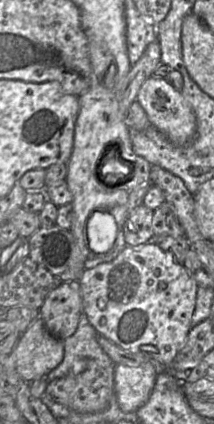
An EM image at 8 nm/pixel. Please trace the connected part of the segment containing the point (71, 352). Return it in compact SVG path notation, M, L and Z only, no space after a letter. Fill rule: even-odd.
M82 314L77 330L70 337L63 340L64 356L62 362L44 378L47 383L69 374L83 372L90 360L102 366L116 365L98 342L98 332Z

